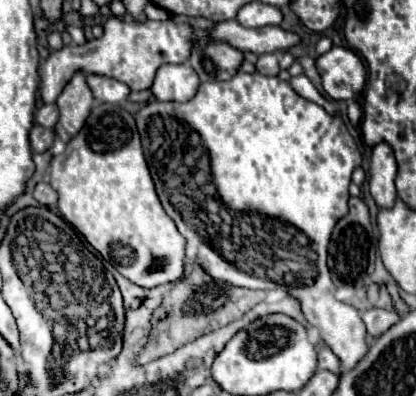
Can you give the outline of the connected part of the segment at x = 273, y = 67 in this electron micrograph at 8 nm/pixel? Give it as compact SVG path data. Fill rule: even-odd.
M261 54L257 60L257 72L265 76L277 76L279 74L279 60L275 54Z

